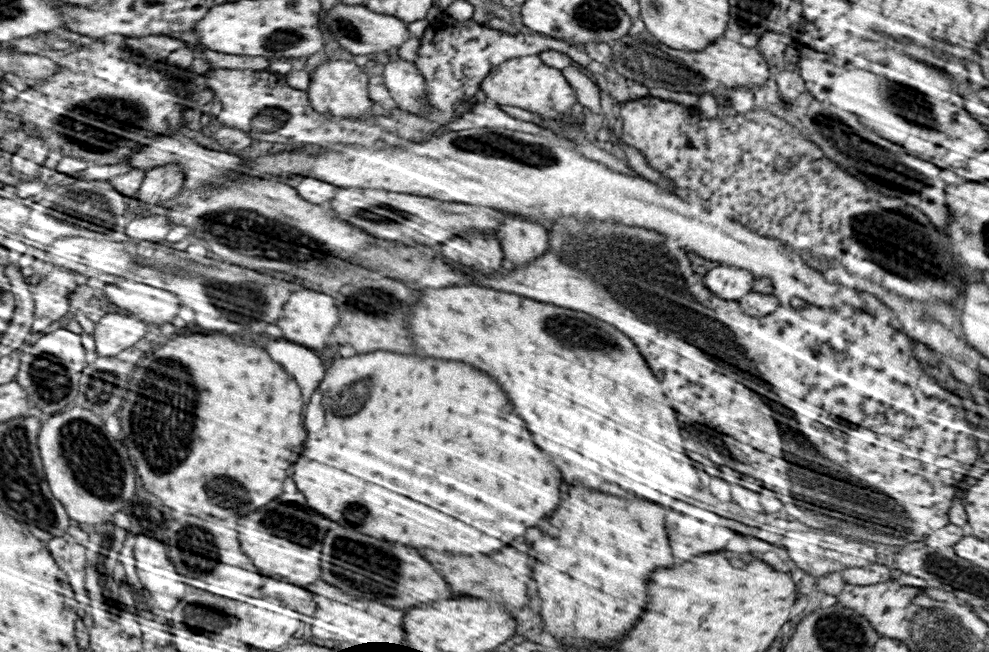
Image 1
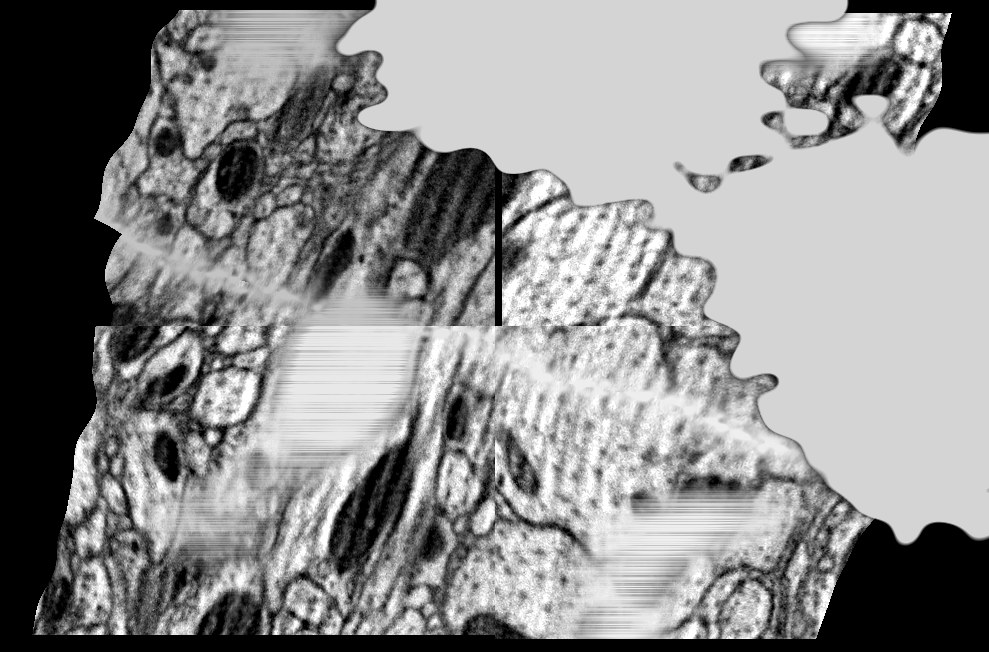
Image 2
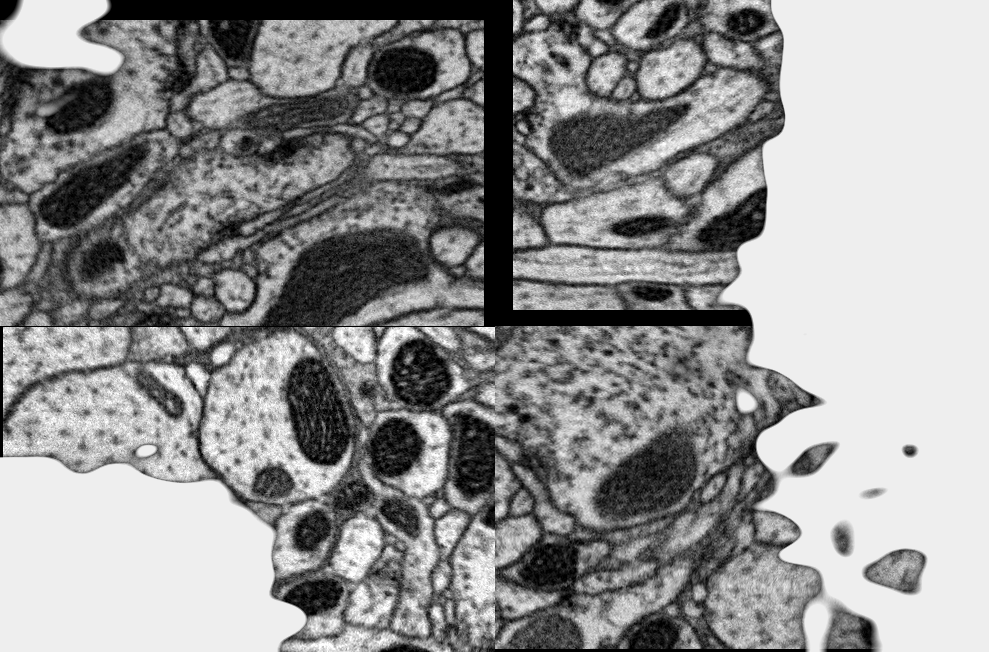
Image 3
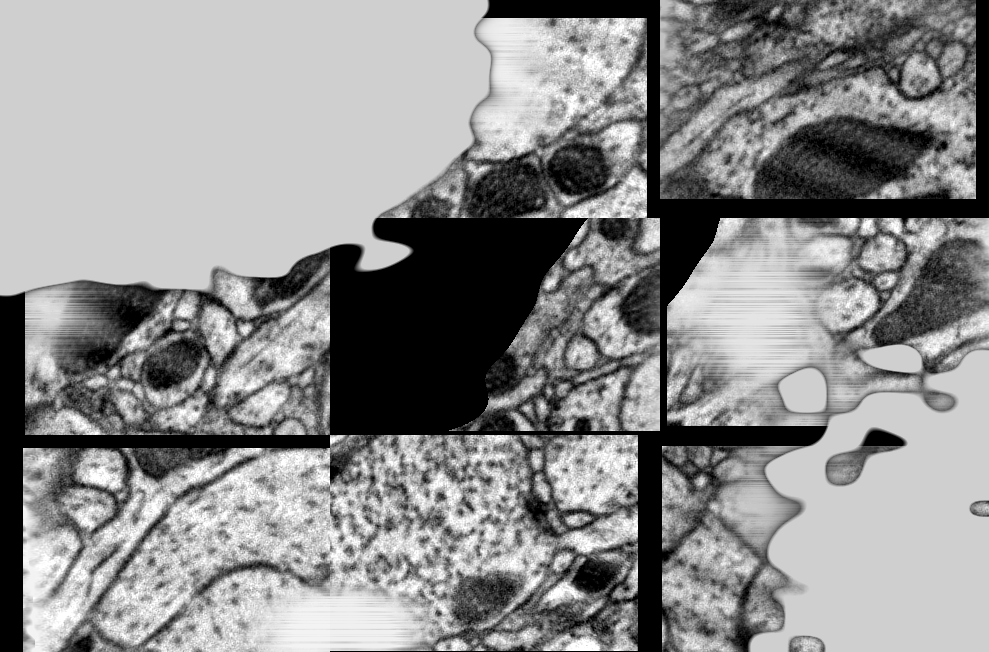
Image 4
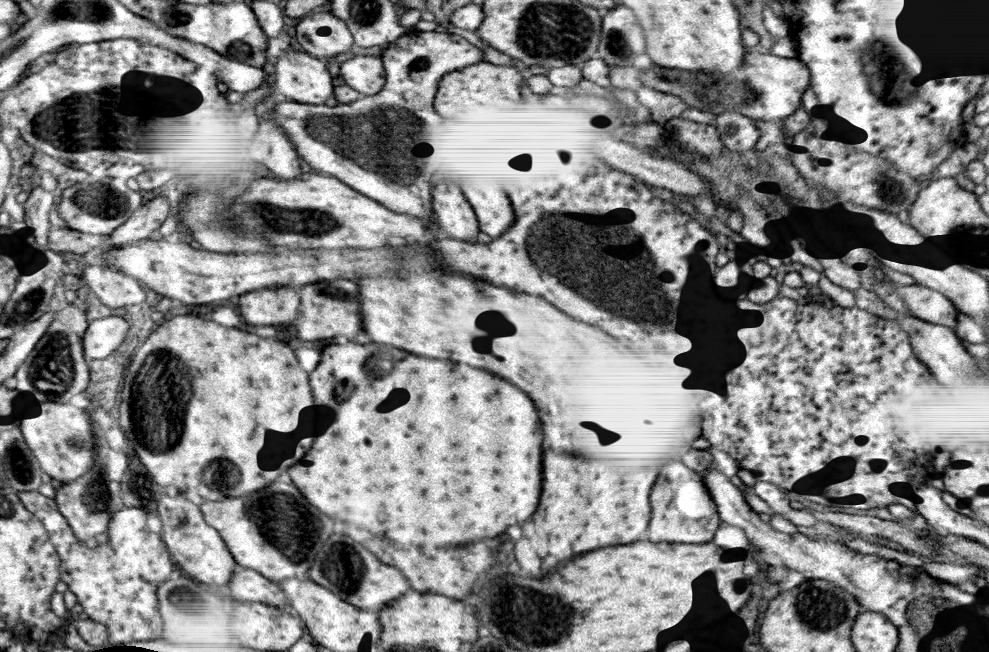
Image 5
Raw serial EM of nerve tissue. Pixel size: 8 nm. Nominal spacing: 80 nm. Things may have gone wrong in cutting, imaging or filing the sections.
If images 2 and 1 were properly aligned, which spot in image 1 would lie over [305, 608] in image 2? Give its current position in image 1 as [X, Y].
[146, 199]

